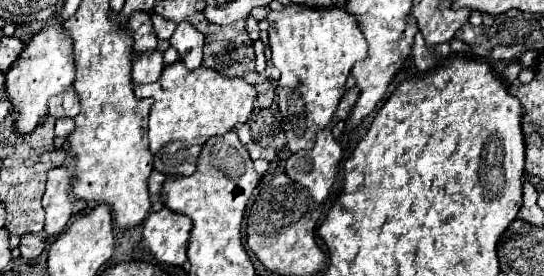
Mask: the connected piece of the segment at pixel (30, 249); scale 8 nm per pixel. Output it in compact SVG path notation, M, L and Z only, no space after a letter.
M23 235L21 243L19 243L21 257L25 257L25 259L37 259L41 255L43 247L45 247L45 241L41 235Z

